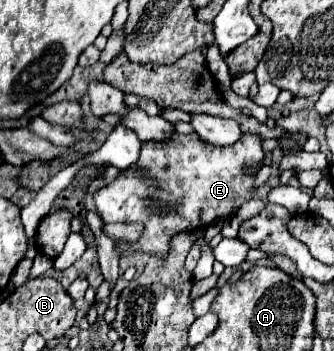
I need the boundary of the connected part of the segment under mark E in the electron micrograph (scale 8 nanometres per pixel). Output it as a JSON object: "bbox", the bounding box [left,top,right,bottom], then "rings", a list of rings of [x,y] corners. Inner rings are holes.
{"bbox":[94,134,268,254],"rings":[[[174,134],[172,142],[156,146],[156,142],[142,144],[140,166],[152,174],[160,188],[140,182],[136,174],[120,172],[120,176],[106,188],[94,194],[98,214],[106,222],[144,222],[144,234],[136,242],[136,250],[150,254],[168,254],[170,238],[178,232],[190,232],[204,228],[218,218],[232,216],[244,202],[260,198],[266,202],[268,184],[252,190],[254,176],[244,172],[244,166],[260,166],[264,152],[260,138],[244,134],[244,138],[232,146],[208,146],[198,134]]]}

